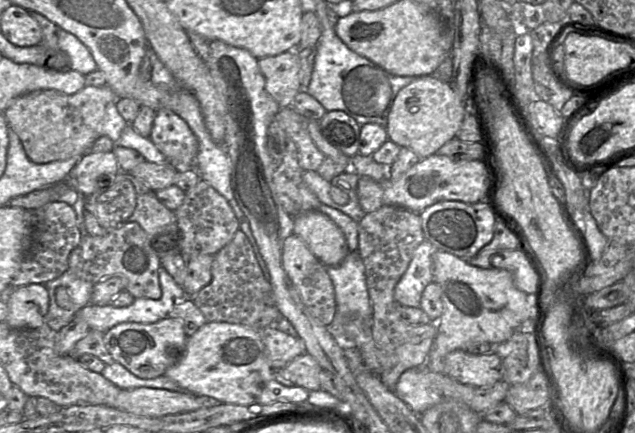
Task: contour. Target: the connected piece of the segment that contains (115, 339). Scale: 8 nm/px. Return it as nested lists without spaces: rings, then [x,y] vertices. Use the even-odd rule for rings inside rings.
[[[167,317],[150,324],[120,323],[104,333],[103,341],[115,362],[139,378],[152,379],[164,375],[168,368],[180,360],[187,339],[183,322]]]

